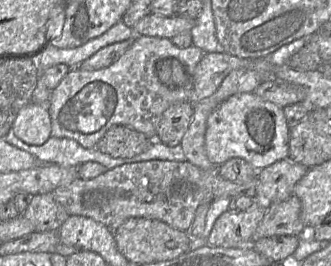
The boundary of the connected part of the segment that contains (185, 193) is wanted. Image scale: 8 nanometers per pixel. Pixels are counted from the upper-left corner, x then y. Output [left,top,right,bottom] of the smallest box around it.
[50,160,257,233]

